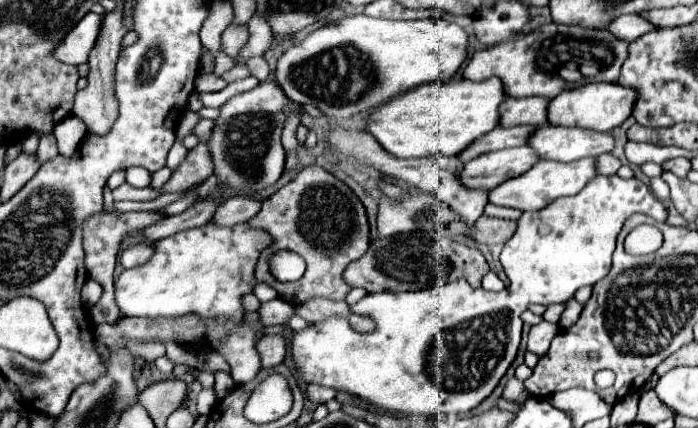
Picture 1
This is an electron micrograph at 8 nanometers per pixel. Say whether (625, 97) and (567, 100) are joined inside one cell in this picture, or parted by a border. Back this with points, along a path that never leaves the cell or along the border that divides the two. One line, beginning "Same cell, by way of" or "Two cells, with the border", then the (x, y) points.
Same cell, by way of (595, 95)

